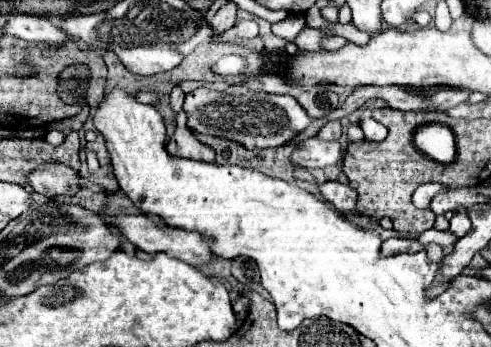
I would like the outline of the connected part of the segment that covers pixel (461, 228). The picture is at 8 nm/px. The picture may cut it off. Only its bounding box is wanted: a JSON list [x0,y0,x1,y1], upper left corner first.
[451,212,469,238]

